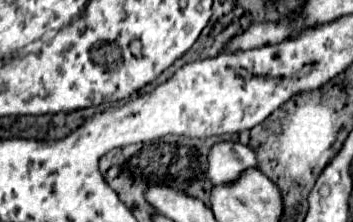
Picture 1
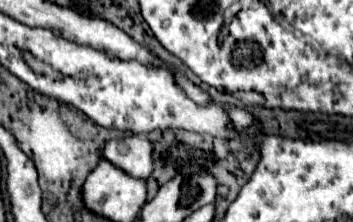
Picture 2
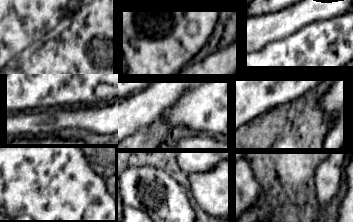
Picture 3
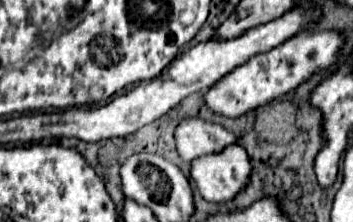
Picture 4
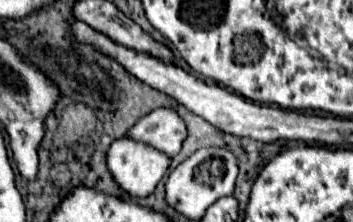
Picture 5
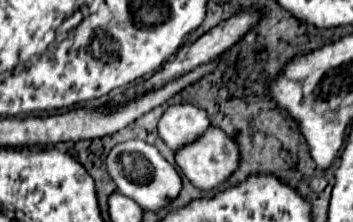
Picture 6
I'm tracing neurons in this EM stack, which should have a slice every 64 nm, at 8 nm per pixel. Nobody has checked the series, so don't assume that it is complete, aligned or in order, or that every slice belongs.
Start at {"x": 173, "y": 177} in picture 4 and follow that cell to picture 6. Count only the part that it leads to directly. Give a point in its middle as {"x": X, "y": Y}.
{"x": 140, "y": 171}

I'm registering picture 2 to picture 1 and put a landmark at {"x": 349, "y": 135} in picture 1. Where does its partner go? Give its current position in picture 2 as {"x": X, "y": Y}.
{"x": 3, "y": 135}

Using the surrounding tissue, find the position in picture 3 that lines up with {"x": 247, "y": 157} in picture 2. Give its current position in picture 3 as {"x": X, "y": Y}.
{"x": 102, "y": 154}

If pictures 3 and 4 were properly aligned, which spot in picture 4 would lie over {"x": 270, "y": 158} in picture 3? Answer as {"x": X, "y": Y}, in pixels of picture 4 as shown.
{"x": 270, "y": 152}

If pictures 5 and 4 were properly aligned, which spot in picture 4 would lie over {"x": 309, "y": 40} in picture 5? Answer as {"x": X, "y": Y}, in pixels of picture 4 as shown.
{"x": 43, "y": 40}

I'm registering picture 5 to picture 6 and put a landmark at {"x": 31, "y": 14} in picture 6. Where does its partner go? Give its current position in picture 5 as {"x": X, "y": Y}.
{"x": 321, "y": 14}

